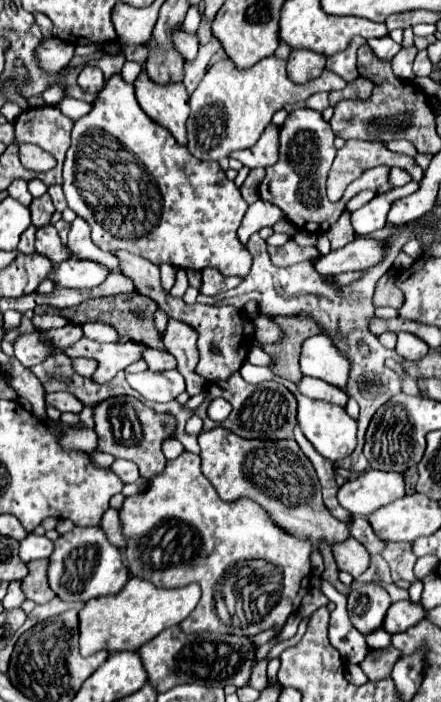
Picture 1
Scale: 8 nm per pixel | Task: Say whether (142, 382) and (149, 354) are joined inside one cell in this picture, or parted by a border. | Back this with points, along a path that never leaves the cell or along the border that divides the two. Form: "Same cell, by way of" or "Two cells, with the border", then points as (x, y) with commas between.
Two cells, with the border (147, 369), (152, 372), (162, 372), (176, 368)

